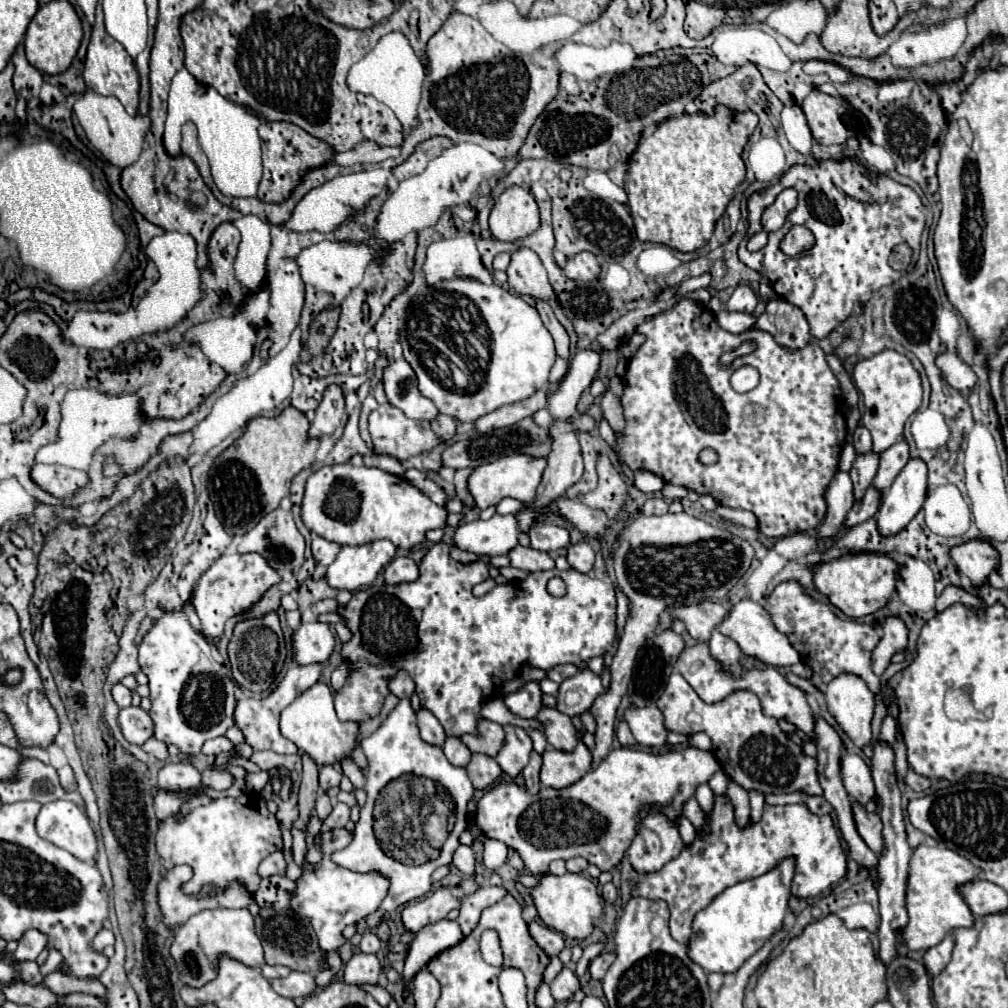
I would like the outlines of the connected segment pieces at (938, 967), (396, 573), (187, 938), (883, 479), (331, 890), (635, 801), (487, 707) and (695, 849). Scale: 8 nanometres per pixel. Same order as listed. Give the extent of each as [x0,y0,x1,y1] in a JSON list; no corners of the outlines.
[[924,931,954,975],[384,557,418,585],[170,909,264,987],[874,439,910,491],[288,829,388,955],[476,747,720,875],[480,697,542,730],[632,795,846,943]]

